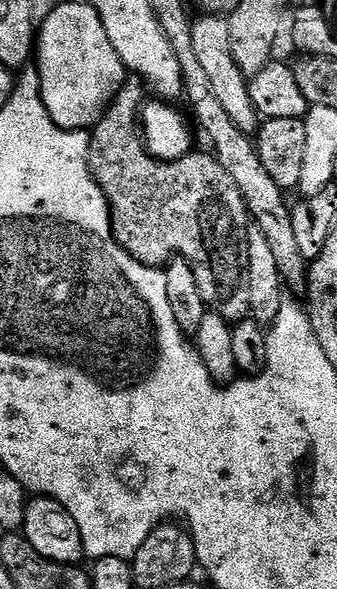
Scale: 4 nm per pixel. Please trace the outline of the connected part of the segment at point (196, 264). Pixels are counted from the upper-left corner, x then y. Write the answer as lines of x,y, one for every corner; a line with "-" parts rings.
136,78
129,79
90,132
88,165
97,186
108,200
112,235
135,260
150,268
167,265
173,258
184,260
194,270
194,278
198,278
198,290
202,290
205,305
229,322
243,320
249,315
253,302
248,273
250,217
242,190
215,155
207,156
204,152
193,150
177,160
157,160
151,156
142,135
142,109
145,103
143,83

